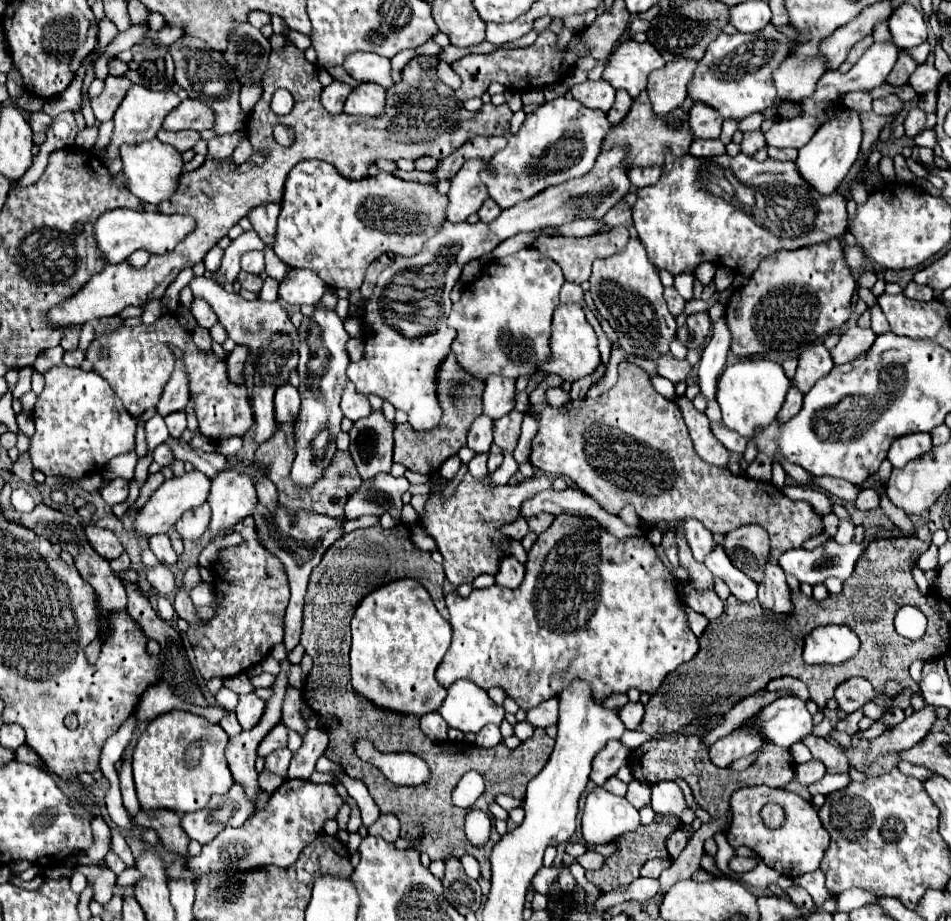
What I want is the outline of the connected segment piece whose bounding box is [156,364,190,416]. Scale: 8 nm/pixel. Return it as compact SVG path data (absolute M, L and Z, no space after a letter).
M178 364L176 366L176 372L172 374L172 378L168 380L166 388L164 388L164 394L156 406L156 412L160 416L168 416L172 412L178 412L178 410L184 410L186 404L190 400L190 394L188 394L188 380L186 380L186 374L184 374L184 368Z

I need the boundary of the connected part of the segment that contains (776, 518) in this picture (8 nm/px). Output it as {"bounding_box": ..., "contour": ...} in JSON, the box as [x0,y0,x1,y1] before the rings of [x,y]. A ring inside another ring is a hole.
{"bounding_box":[526,362,824,562],"contour":[[[622,362],[618,366],[618,382],[608,392],[604,392],[596,400],[570,400],[560,408],[546,404],[546,400],[542,398],[546,396],[548,388],[556,386],[556,380],[562,378],[556,374],[544,374],[540,384],[530,392],[530,406],[526,412],[538,422],[538,434],[532,440],[530,464],[554,476],[568,476],[582,492],[592,496],[610,514],[618,514],[626,504],[632,504],[636,508],[636,514],[648,526],[658,526],[664,522],[680,528],[684,520],[696,518],[706,528],[710,528],[712,534],[722,536],[744,524],[760,524],[770,534],[774,562],[786,550],[802,548],[806,540],[824,532],[822,516],[818,516],[808,502],[790,500],[770,482],[752,480],[748,476],[734,476],[728,472],[728,468],[718,468],[704,462],[694,452],[680,408],[676,406],[676,402],[666,400],[652,388],[648,374],[640,366],[632,362]]]}

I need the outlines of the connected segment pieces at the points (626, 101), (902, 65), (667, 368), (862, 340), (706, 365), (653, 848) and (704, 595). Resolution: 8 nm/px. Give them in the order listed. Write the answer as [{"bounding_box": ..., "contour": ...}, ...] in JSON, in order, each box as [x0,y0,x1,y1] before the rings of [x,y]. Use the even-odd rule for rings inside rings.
[{"bounding_box":[608,90,632,124],"contour":[[[618,90],[618,92],[616,92],[616,102],[614,102],[614,106],[610,108],[610,112],[608,112],[610,122],[612,122],[612,124],[620,124],[620,122],[626,118],[630,106],[632,106],[632,98],[630,98],[624,90]]]},{"bounding_box":[888,50,918,86],"contour":[[[902,50],[900,56],[898,56],[898,62],[896,62],[896,66],[894,66],[894,70],[892,70],[890,76],[888,76],[888,82],[894,84],[894,86],[906,84],[908,78],[910,78],[910,74],[916,70],[916,66],[918,66],[918,62],[916,62],[908,52]]]},{"bounding_box":[654,354,692,384],"contour":[[[660,354],[660,358],[656,358],[654,362],[658,368],[658,374],[668,378],[674,384],[686,382],[692,374],[692,366],[688,364],[688,360],[676,360],[672,354]]]},{"bounding_box":[830,324,876,364],"contour":[[[856,324],[846,328],[840,336],[840,342],[830,350],[834,364],[846,364],[854,360],[856,356],[868,352],[868,348],[874,344],[876,334],[870,328],[858,328]]]},{"bounding_box":[698,318,730,402],"contour":[[[720,318],[716,324],[712,324],[712,340],[702,352],[702,360],[698,364],[698,386],[700,394],[706,398],[706,402],[716,400],[718,390],[718,378],[726,364],[726,354],[730,346],[730,330]]]},{"bounding_box":[586,814,682,892],"contour":[[[668,814],[668,818],[664,822],[660,822],[660,824],[652,822],[648,826],[640,826],[638,830],[620,836],[616,840],[616,846],[618,846],[616,852],[604,860],[604,866],[600,868],[600,872],[598,870],[592,870],[592,872],[588,870],[586,878],[592,880],[602,892],[610,892],[610,890],[624,888],[624,886],[632,884],[640,876],[640,868],[642,868],[642,864],[646,860],[650,860],[650,858],[668,858],[670,856],[668,850],[666,850],[666,838],[680,826],[682,826],[682,820],[678,816],[674,816],[674,814]]]},{"bounding_box":[684,584,724,618],"contour":[[[688,584],[684,586],[684,594],[686,594],[686,604],[704,614],[706,618],[718,618],[724,612],[724,602],[718,598],[718,594],[714,590],[704,590],[704,592],[696,592],[692,590]]]}]

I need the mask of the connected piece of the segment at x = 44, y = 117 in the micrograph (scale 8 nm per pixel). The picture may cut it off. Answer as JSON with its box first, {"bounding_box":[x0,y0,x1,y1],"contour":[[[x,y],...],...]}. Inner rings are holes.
{"bounding_box":[30,112,52,132],"contour":[[[36,112],[36,114],[30,114],[30,126],[34,132],[48,132],[50,126],[52,126],[52,118],[44,112]]]}

